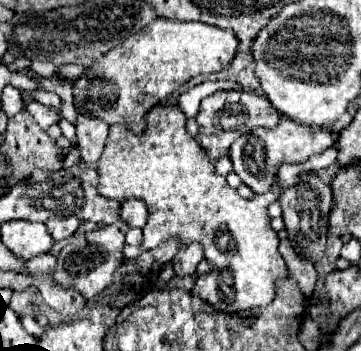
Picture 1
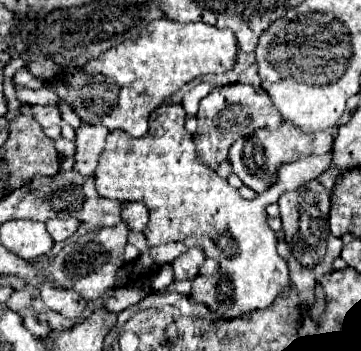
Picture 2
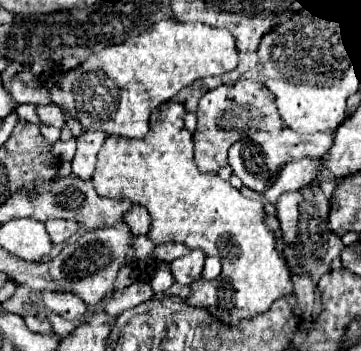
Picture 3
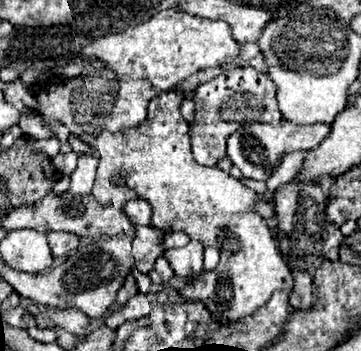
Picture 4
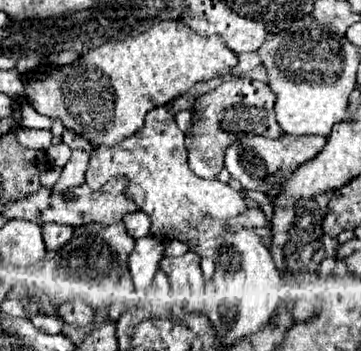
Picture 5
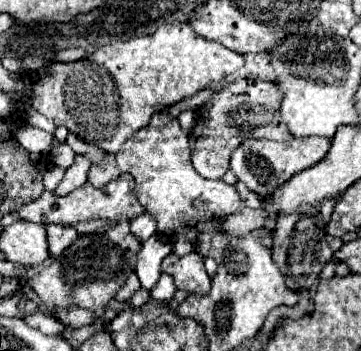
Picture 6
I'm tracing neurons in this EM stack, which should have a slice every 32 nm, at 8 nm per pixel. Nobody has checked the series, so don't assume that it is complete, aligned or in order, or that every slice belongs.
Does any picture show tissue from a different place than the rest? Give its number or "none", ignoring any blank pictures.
none

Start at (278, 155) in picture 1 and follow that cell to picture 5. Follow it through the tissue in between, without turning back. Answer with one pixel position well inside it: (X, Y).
(257, 162)

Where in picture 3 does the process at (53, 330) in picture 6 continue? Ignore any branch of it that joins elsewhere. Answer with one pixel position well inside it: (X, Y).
(35, 324)

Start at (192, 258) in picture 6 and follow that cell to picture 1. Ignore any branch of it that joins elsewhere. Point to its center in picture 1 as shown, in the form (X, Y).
(185, 262)

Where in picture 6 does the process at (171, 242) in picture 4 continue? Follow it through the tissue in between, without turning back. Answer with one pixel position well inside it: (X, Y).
(180, 247)

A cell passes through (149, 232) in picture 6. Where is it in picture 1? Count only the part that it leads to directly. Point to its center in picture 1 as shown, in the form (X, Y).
(134, 211)

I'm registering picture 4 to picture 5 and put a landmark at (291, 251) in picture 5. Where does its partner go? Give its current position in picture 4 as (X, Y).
(293, 240)

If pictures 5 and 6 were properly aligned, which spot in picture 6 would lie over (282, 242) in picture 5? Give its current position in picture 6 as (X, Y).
(286, 242)

